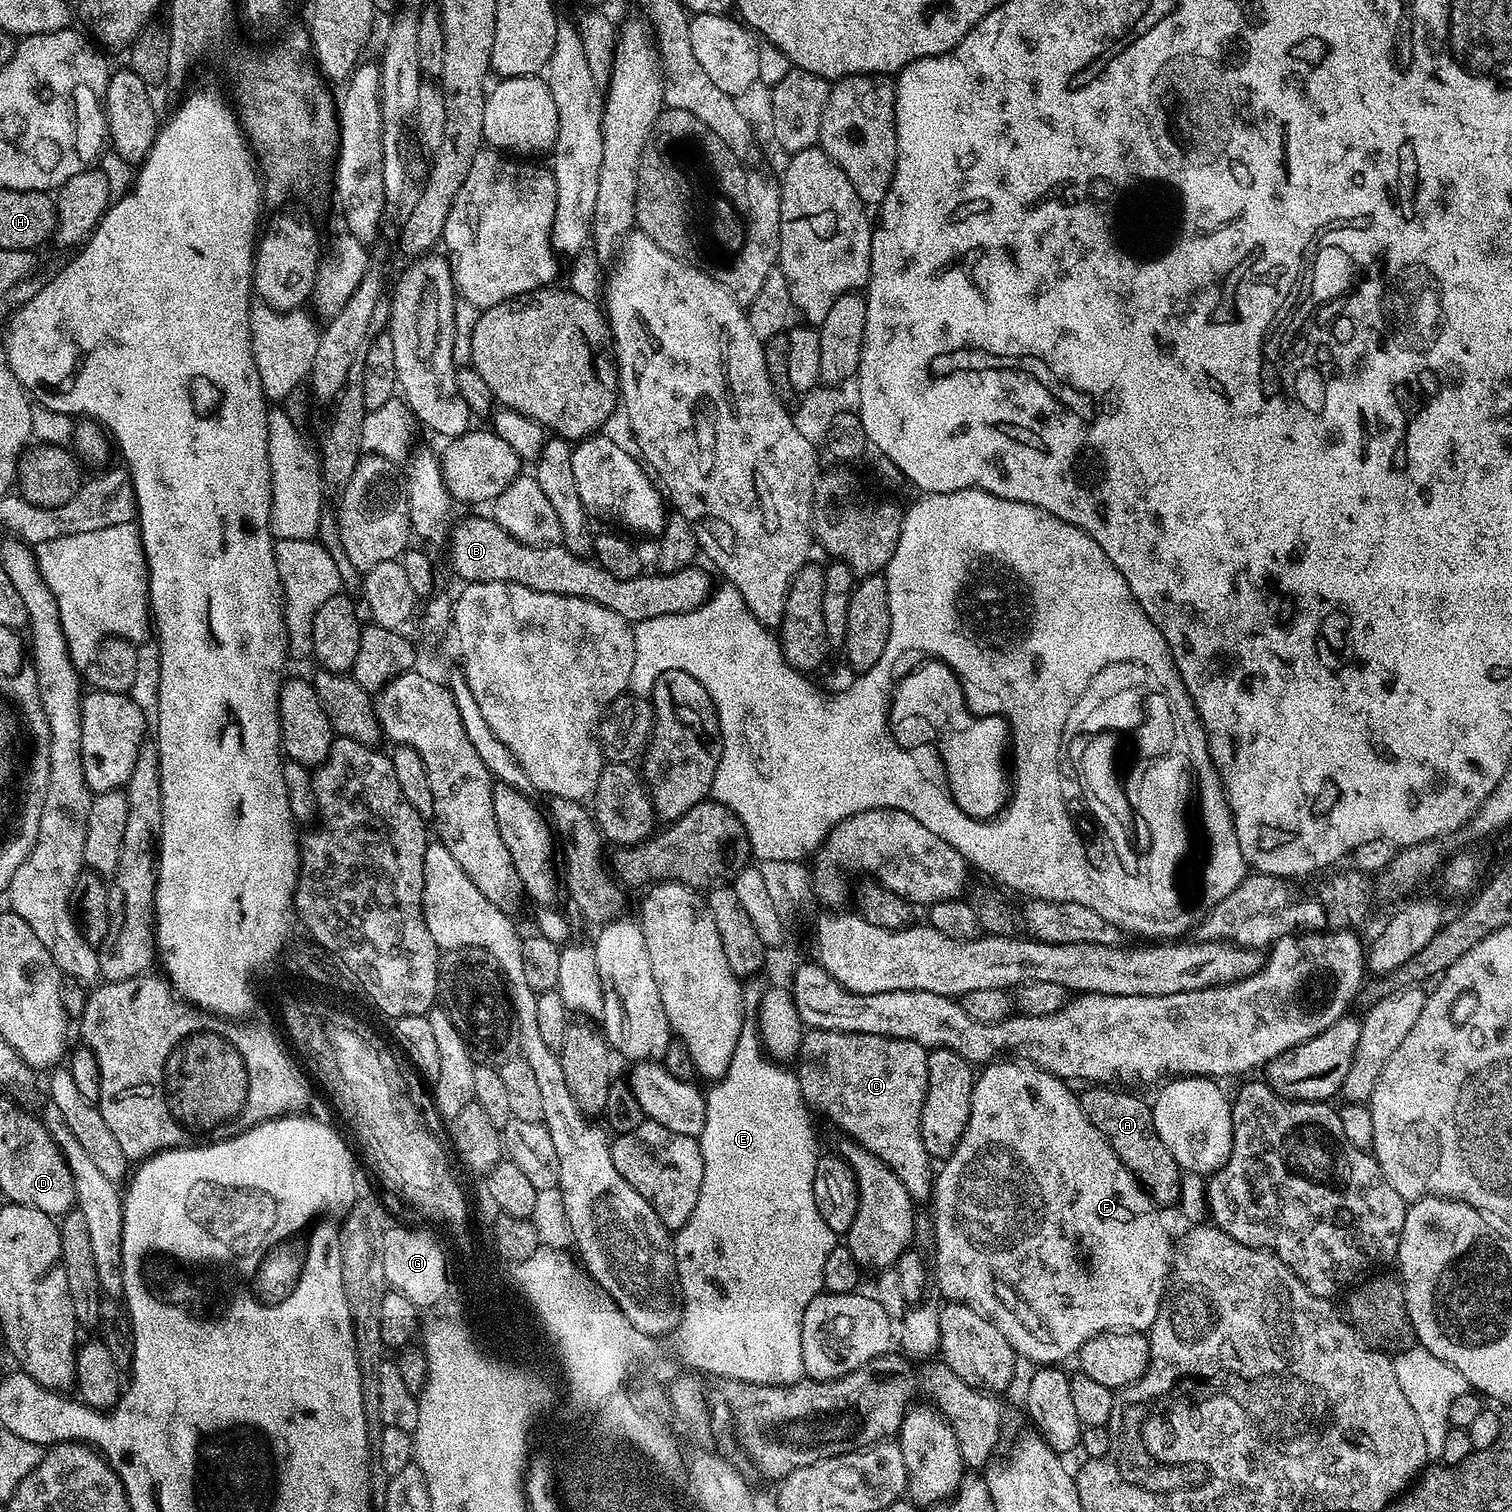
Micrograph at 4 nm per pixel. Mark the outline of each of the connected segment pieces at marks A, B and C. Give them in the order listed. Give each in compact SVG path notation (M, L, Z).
M1088 1086L1083 1093L1079 1093L1078 1099L1082 1106L1082 1114L1090 1118L1094 1130L1106 1138L1106 1142L1118 1154L1122 1166L1140 1184L1141 1188L1152 1197L1153 1204L1175 1205L1180 1199L1180 1181L1182 1169L1174 1162L1170 1150L1158 1138L1152 1121L1152 1106L1146 1099L1135 1096L1135 1091L1121 1090L1116 1086Z
M468 516L465 520L455 521L450 532L452 542L452 568L461 576L464 582L514 582L526 586L530 590L538 590L546 594L562 594L574 598L586 598L598 602L598 606L606 606L606 610L614 610L620 617L629 622L658 618L662 614L678 614L689 612L703 604L713 591L714 584L708 581L708 576L697 566L689 566L677 572L660 572L656 576L641 574L634 578L614 578L610 570L602 570L595 559L576 556L560 544L524 544L515 540L496 521L484 516Z
M813 1028L801 1035L798 1063L794 1068L805 1105L813 1113L821 1112L830 1123L837 1124L845 1132L843 1135L847 1139L860 1144L890 1166L890 1170L898 1174L898 1182L906 1186L916 1202L927 1196L929 1199L934 1192L934 1168L928 1165L930 1157L926 1146L922 1146L920 1134L920 1111L928 1085L928 1053L929 1049L913 1040Z

